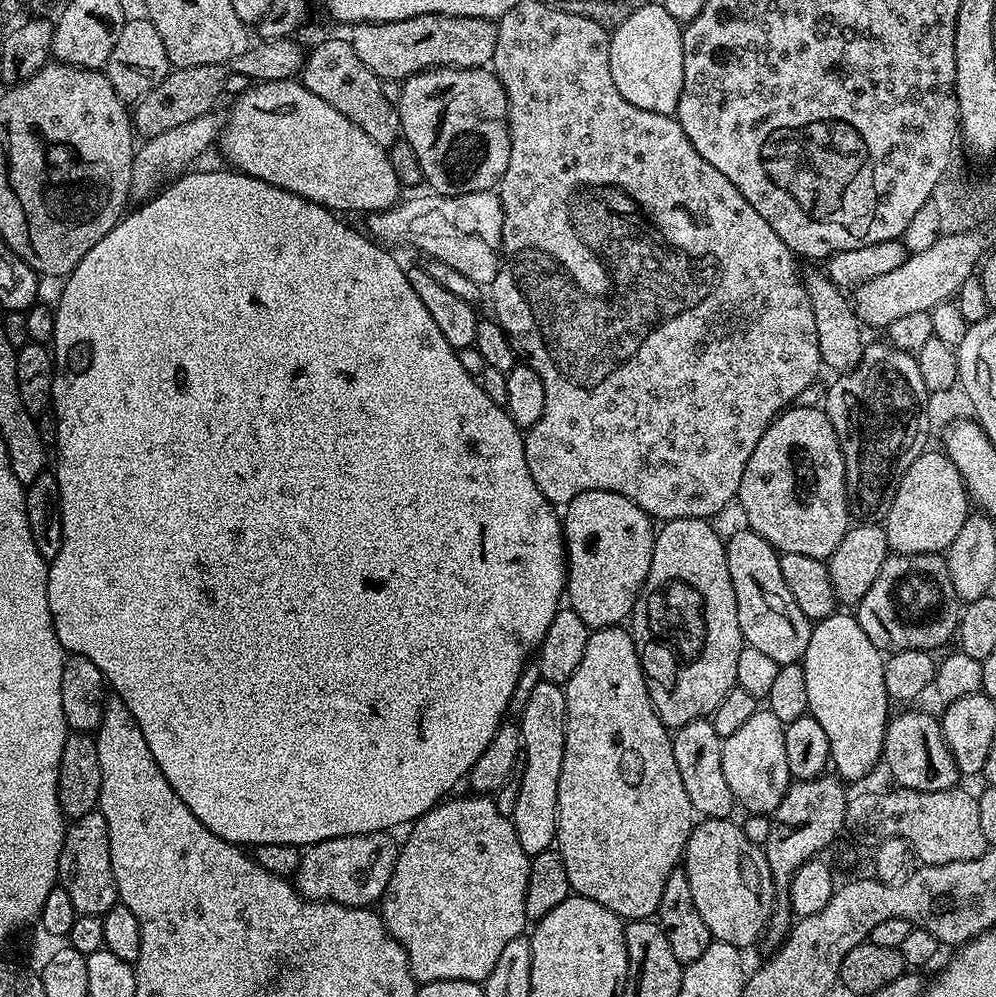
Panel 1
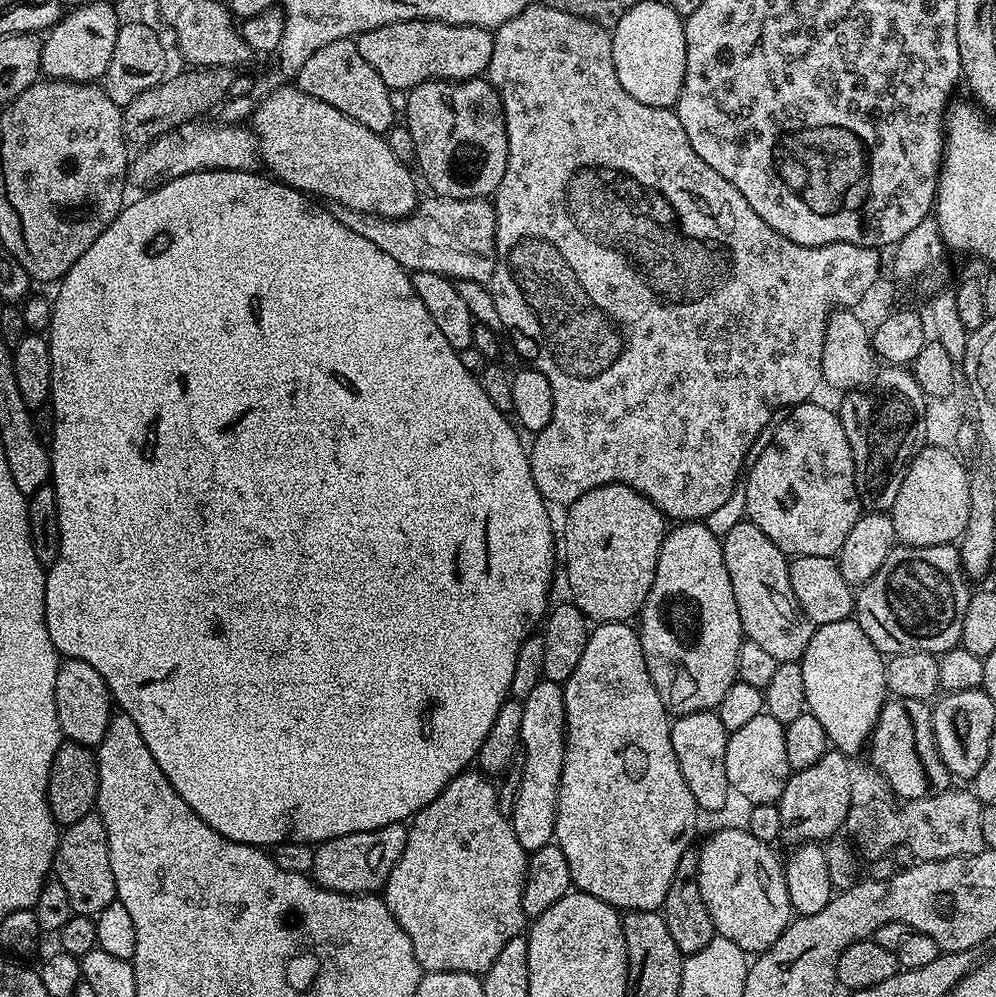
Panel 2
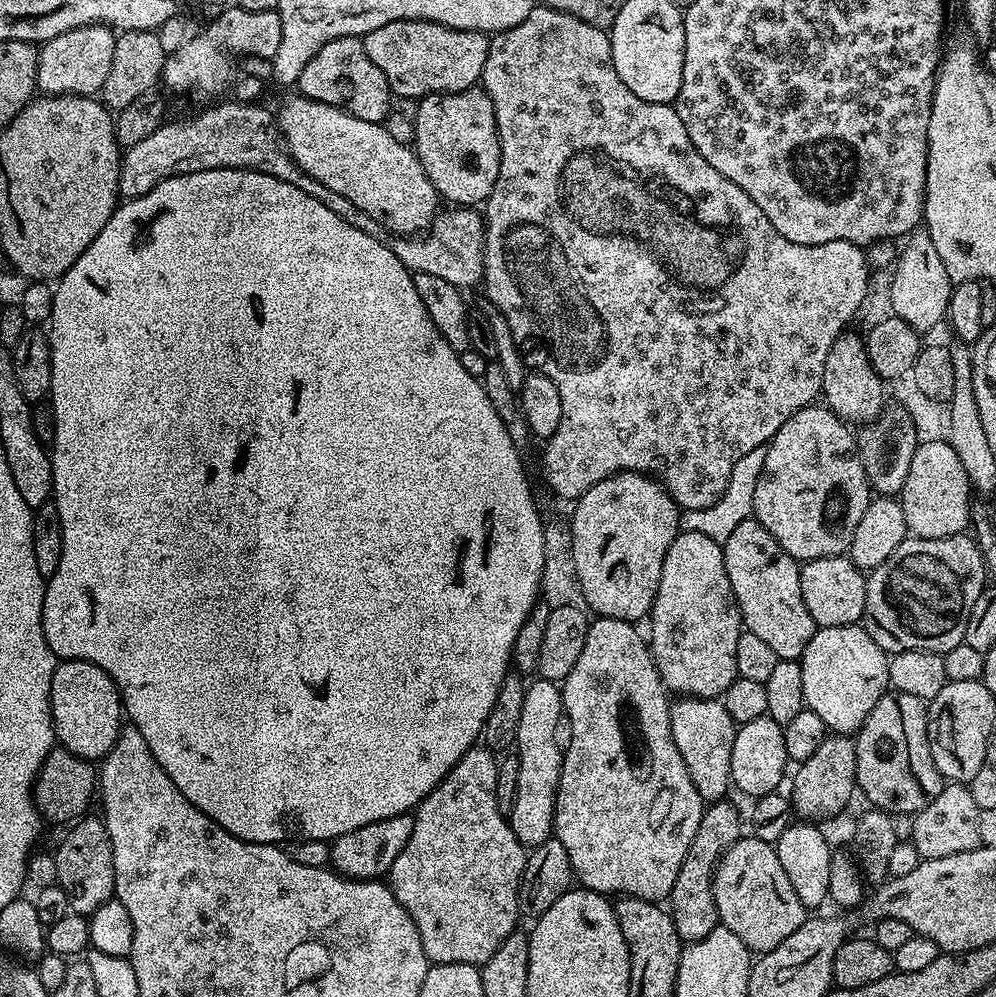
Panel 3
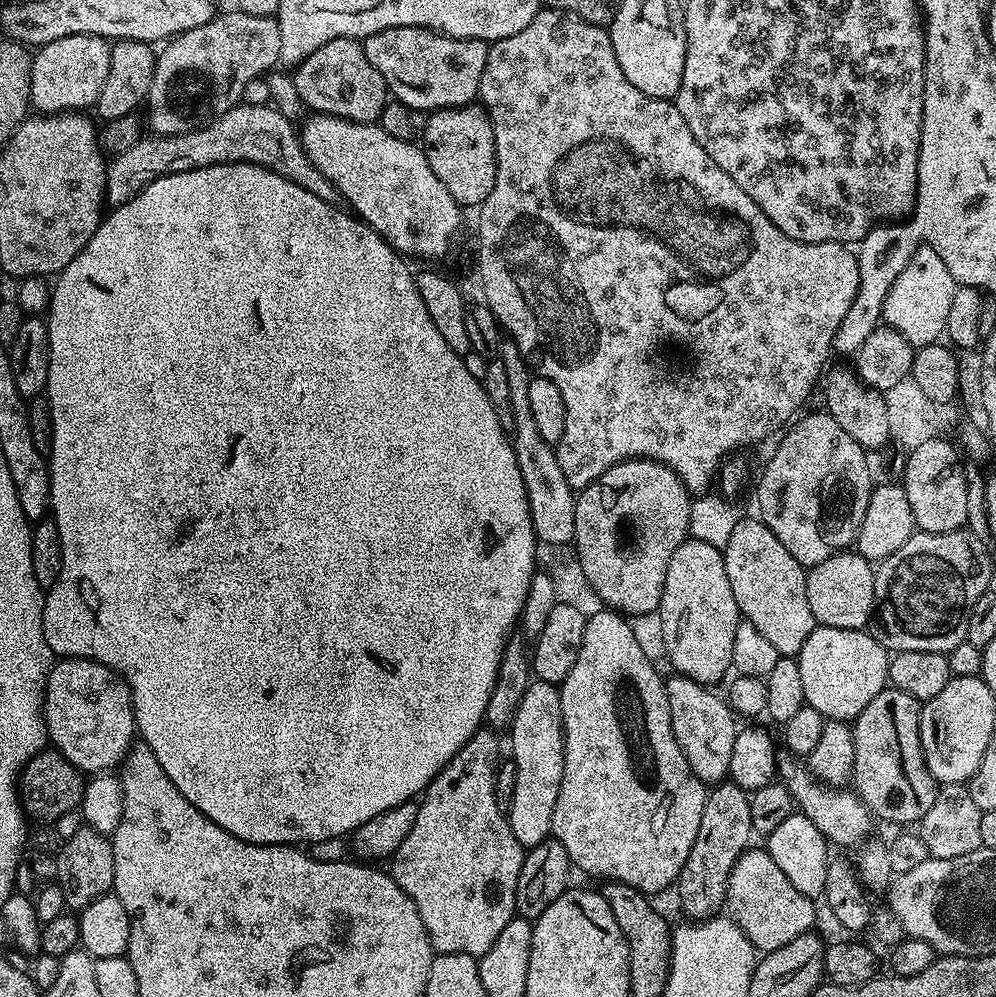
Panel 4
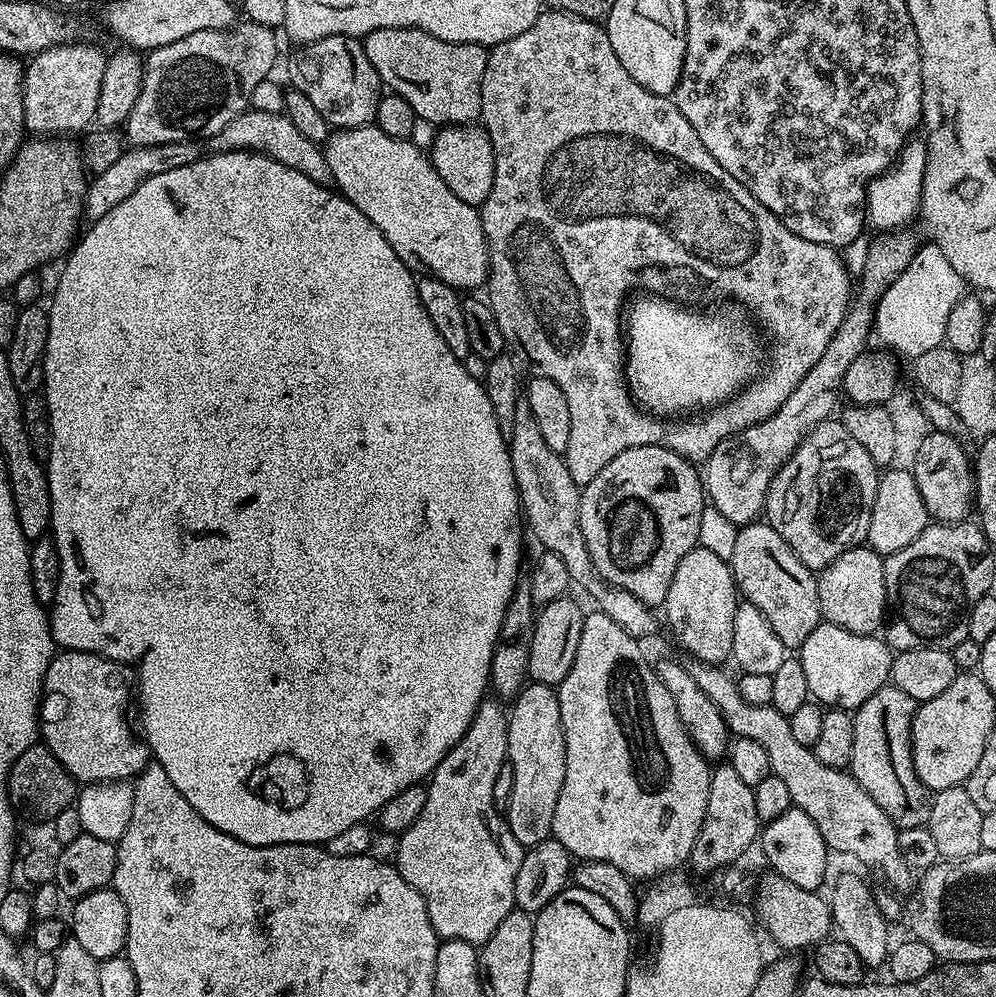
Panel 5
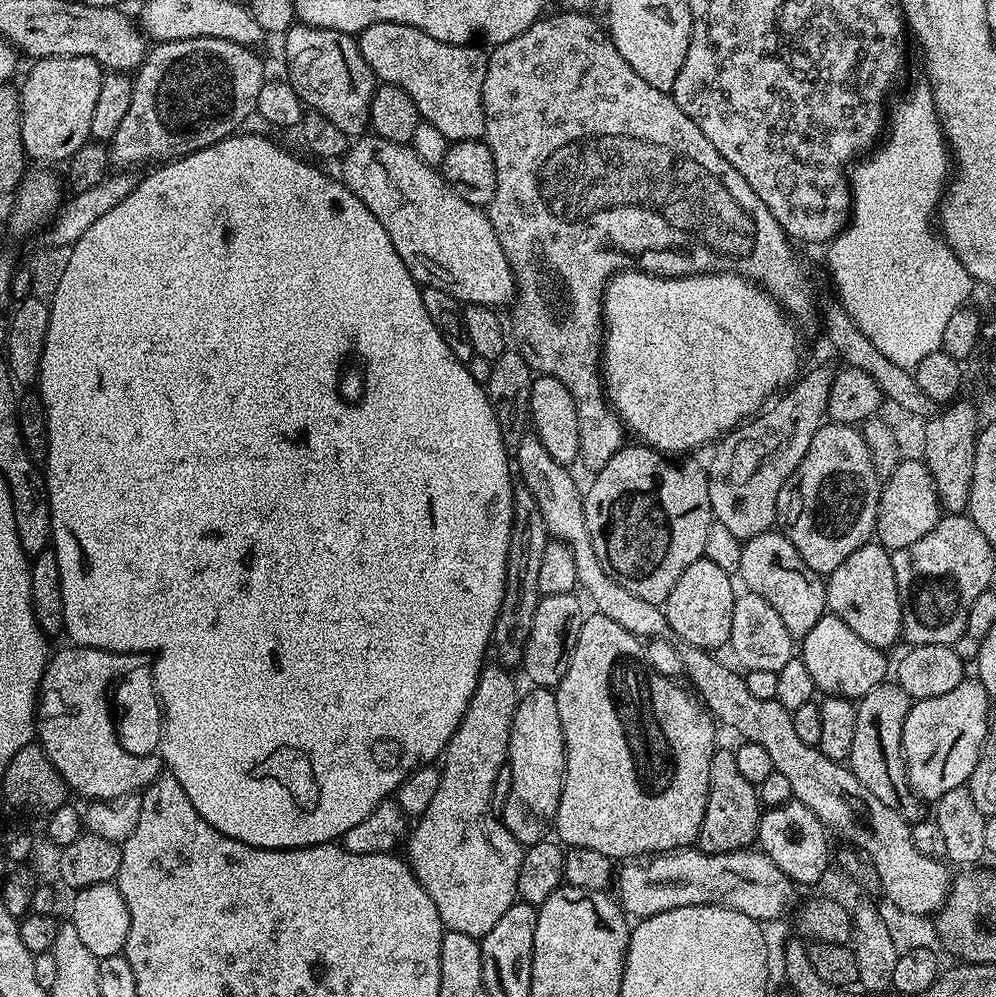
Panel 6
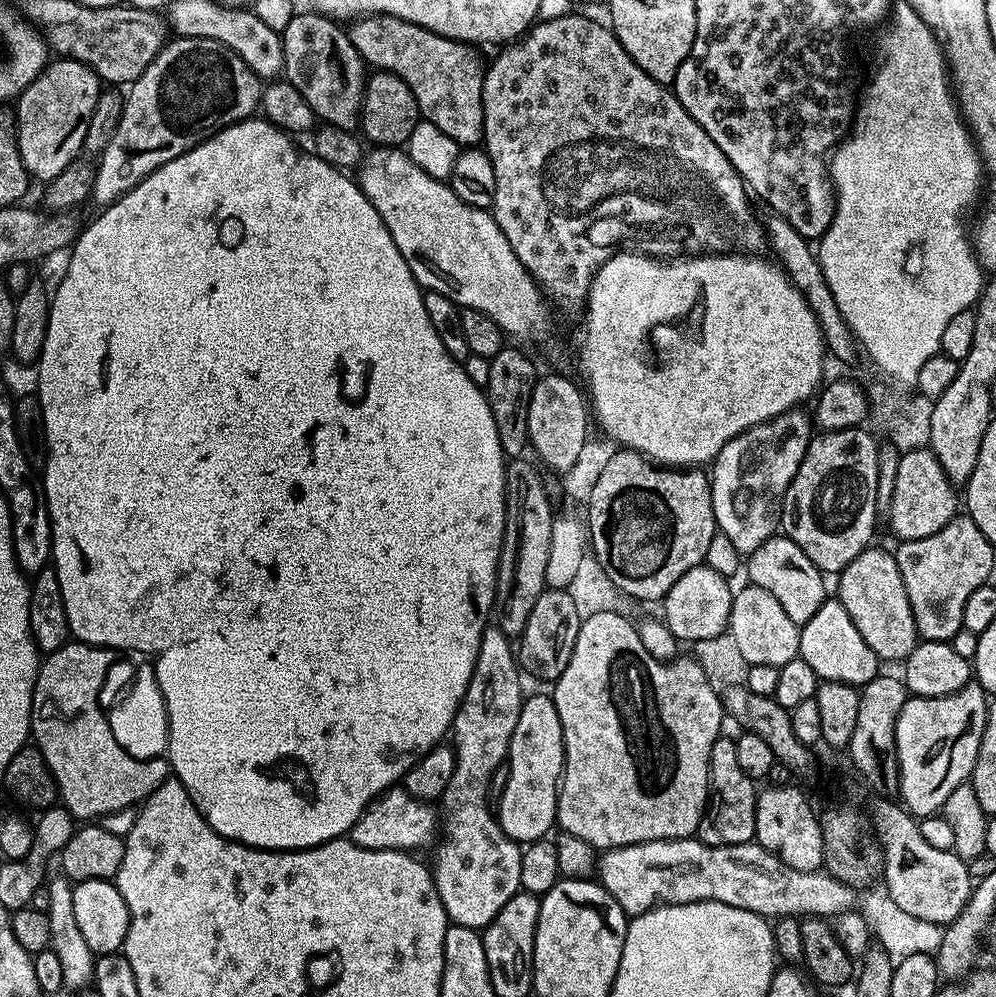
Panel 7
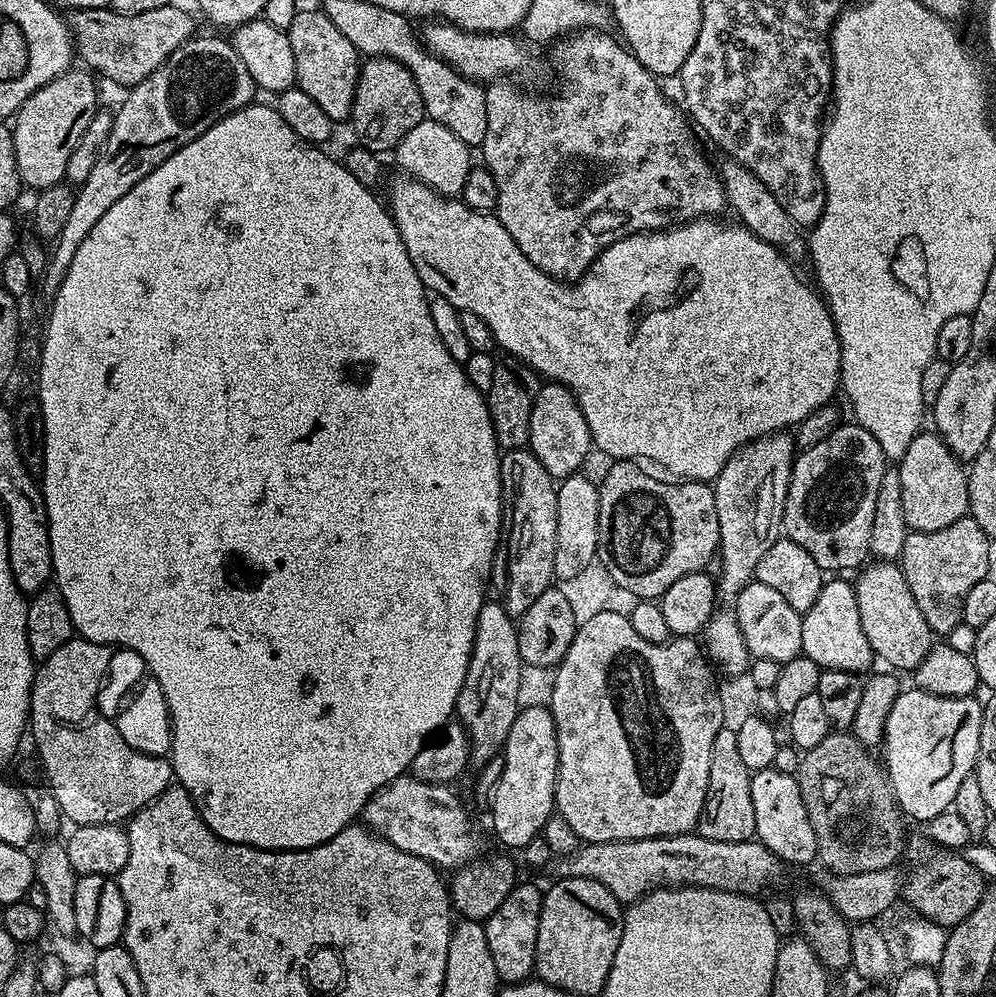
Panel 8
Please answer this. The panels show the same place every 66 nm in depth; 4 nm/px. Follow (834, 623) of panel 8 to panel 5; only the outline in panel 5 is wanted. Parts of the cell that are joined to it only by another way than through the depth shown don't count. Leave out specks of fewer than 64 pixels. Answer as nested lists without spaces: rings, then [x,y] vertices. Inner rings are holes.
[[[822,622],[806,638],[806,642],[798,650],[798,658],[802,662],[802,670],[806,670],[806,686],[808,695],[815,703],[827,706],[832,710],[855,710],[870,698],[880,688],[889,683],[892,674],[893,649],[879,635],[859,636],[850,630],[842,630],[842,626],[834,626],[827,622]]]

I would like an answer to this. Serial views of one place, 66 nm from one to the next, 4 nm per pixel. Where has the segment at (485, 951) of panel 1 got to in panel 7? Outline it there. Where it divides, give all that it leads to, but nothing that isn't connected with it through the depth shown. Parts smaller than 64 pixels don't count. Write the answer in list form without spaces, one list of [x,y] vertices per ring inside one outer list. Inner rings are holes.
[[[499,626],[485,628],[476,659],[476,669],[470,678],[470,686],[466,686],[464,701],[456,711],[450,729],[451,739],[456,739],[456,744],[454,743],[456,765],[454,774],[450,774],[450,786],[446,786],[442,797],[442,805],[444,804],[445,808],[442,820],[443,823],[444,820],[448,823],[448,829],[444,832],[444,841],[441,842],[436,857],[430,860],[430,867],[438,890],[438,898],[442,898],[442,906],[449,921],[477,930],[487,928],[489,922],[498,914],[498,910],[502,910],[502,906],[506,906],[506,902],[510,902],[510,898],[514,898],[514,894],[521,891],[521,845],[511,840],[502,830],[488,799],[488,786],[492,774],[508,759],[510,738],[514,734],[514,726],[518,726],[518,714],[524,704],[526,692],[525,689],[520,689],[520,676],[522,677],[522,672],[518,667],[518,656],[514,651],[513,641]]]

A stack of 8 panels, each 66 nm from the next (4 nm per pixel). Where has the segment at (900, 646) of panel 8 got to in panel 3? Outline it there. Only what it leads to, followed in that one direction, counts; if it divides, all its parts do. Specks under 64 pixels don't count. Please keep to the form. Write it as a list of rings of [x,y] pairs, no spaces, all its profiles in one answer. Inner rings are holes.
[[[847,555],[814,558],[800,564],[802,602],[806,602],[817,628],[859,625],[864,619],[867,585],[865,573]]]

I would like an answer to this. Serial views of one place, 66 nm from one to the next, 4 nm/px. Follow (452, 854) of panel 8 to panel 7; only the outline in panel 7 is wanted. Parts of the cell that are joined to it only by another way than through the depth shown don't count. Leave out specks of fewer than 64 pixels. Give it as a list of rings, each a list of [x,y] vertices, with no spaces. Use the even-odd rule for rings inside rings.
[[[393,786],[381,796],[376,797],[368,809],[358,818],[358,822],[353,826],[350,839],[356,844],[362,845],[370,850],[394,850],[395,852],[408,852],[416,850],[412,848],[424,848],[432,840],[432,835],[436,832],[436,820],[438,824],[438,812],[435,812],[433,805],[426,800],[419,800],[409,794],[402,786]]]

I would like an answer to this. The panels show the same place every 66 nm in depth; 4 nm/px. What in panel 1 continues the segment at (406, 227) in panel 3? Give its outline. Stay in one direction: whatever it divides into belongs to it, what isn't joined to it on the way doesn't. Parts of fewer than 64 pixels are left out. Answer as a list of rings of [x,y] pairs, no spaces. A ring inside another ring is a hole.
[[[299,79],[266,80],[253,83],[244,93],[235,97],[231,103],[232,109],[228,108],[226,112],[227,120],[222,133],[222,141],[224,140],[224,156],[232,163],[229,165],[235,171],[244,172],[247,176],[258,178],[270,186],[278,186],[290,194],[298,194],[310,202],[321,204],[323,208],[331,208],[337,214],[344,214],[343,212],[364,212],[363,214],[385,212],[401,199],[402,185],[398,182],[398,174],[394,174],[394,166],[390,166],[387,151],[382,146],[378,146],[378,142],[374,142],[374,138],[370,138],[370,134],[366,134],[366,130],[354,126],[350,122],[350,118],[346,118],[346,114],[338,114],[338,110],[334,110],[334,106],[330,106],[330,102],[322,102],[322,98],[318,98],[318,94],[305,88]]]

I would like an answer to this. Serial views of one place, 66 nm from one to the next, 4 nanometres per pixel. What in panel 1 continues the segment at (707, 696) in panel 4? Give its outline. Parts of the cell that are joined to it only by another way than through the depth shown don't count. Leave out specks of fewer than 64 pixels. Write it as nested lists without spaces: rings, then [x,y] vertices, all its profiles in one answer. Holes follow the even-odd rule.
[[[711,719],[695,720],[671,733],[674,762],[678,762],[678,774],[682,774],[682,786],[686,786],[686,798],[690,798],[693,813],[704,818],[728,818],[733,815],[734,801],[730,786],[726,786],[726,774],[722,774],[722,738],[714,730]]]

